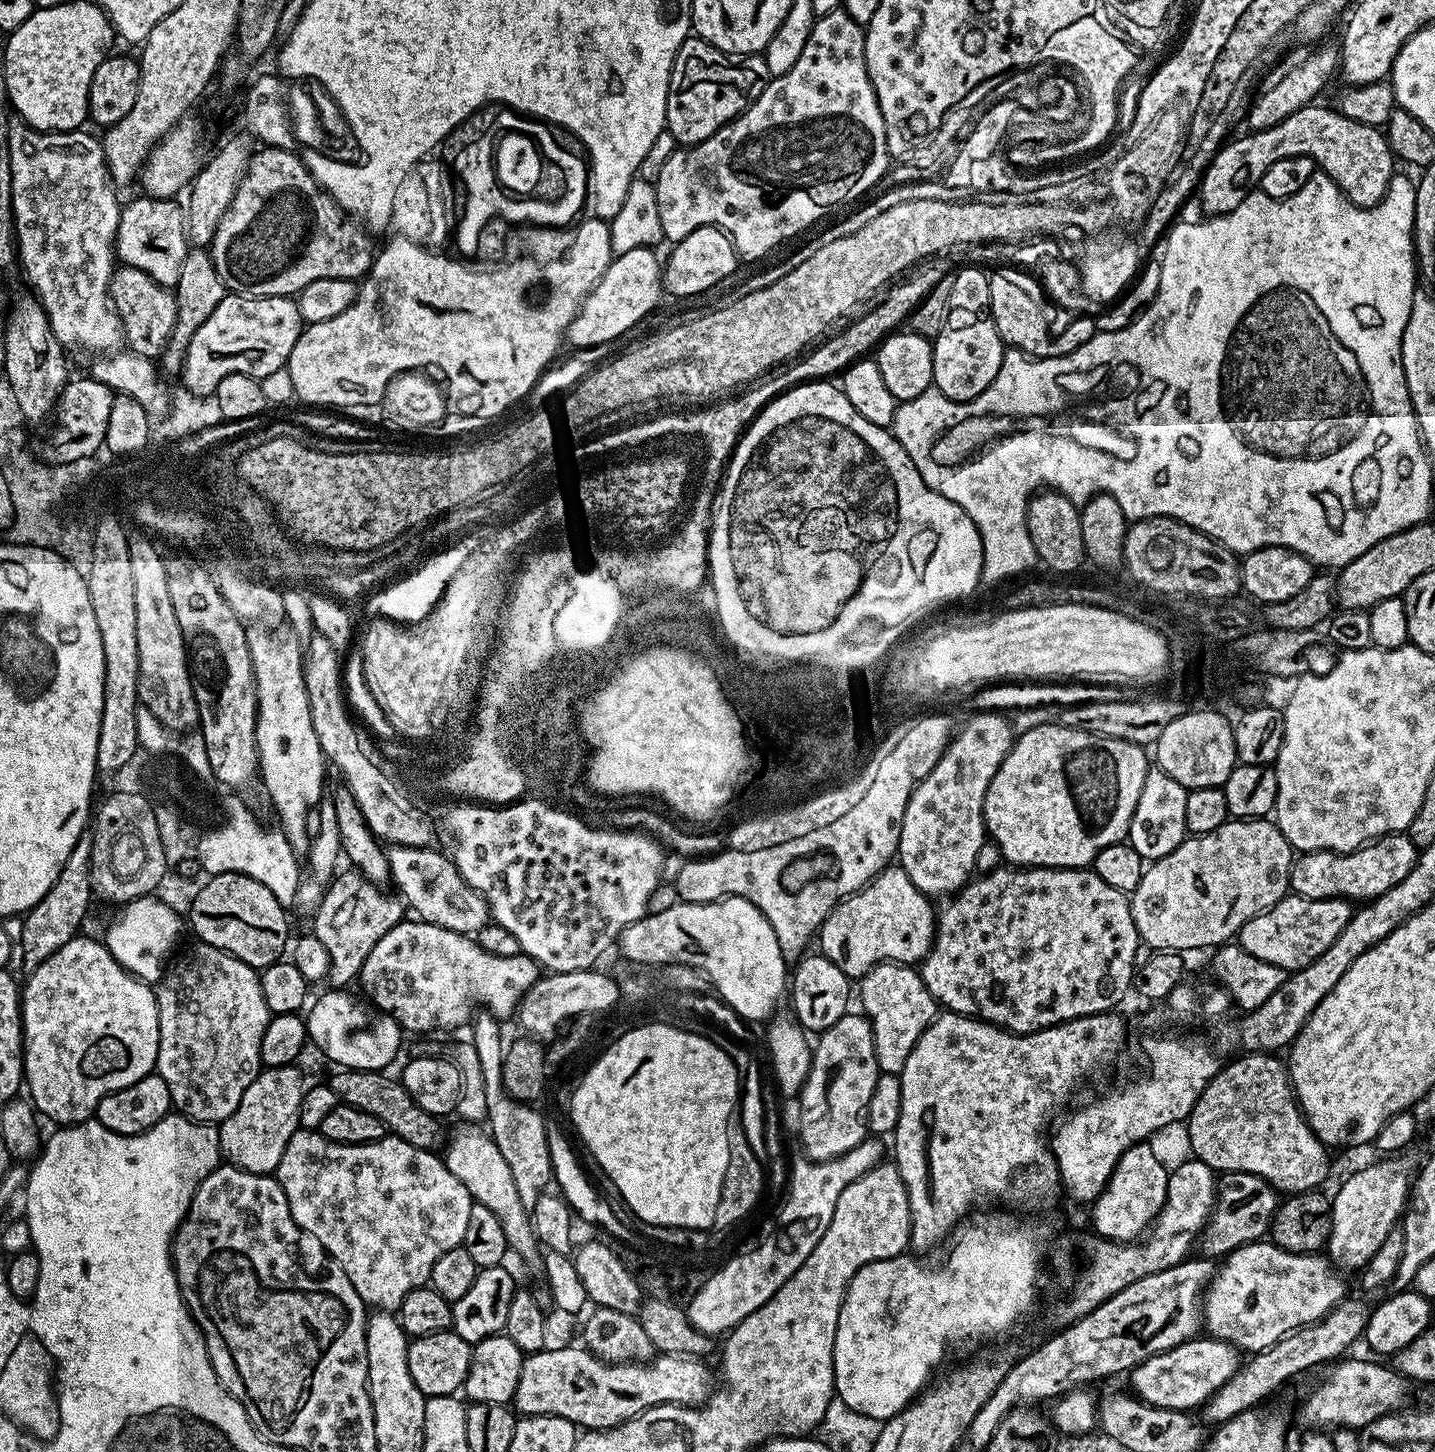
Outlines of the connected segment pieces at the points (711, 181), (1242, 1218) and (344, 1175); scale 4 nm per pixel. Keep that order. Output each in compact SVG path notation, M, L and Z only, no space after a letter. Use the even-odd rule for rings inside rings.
M838 7L834 9L830 14L819 17L817 19L816 25L810 30L810 38L806 38L806 46L802 49L802 55L799 56L798 62L794 62L793 68L791 70L786 70L786 74L781 76L773 76L769 79L766 90L762 90L762 94L758 94L758 98L753 100L752 105L749 106L745 112L740 116L735 116L730 123L726 126L722 126L714 134L710 134L710 138L706 138L702 142L697 144L689 144L687 146L677 147L675 150L677 152L672 152L664 160L664 165L660 168L660 173L654 176L654 183L656 186L656 193L658 194L658 215L662 217L662 234L664 235L665 241L669 245L675 246L682 242L682 238L686 238L686 234L694 234L694 230L699 228L720 228L724 231L729 238L732 240L732 245L736 248L736 255L741 261L744 262L755 262L762 259L764 256L768 255L769 252L781 247L785 242L791 238L795 232L800 232L803 228L808 228L811 226L815 220L820 220L824 215L827 214L831 208L836 208L839 204L844 204L847 200L859 201L864 191L869 188L869 190L875 189L876 184L883 178L885 172L888 171L890 167L890 157L888 155L888 147L886 146L886 130L884 129L884 123L882 122L882 112L878 106L878 98L876 97L876 91L874 86L870 82L870 74L866 70L866 58L864 57L864 34L865 29L858 22L854 22L854 18L850 18L850 14L844 12L843 7Z
M1226 1172L1219 1177L1216 1207L1198 1237L1198 1252L1204 1258L1227 1257L1243 1244L1255 1244L1269 1235L1278 1207L1278 1193L1261 1176L1249 1172Z
M300 1128L286 1144L282 1161L279 1162L279 1166L275 1170L276 1181L286 1194L286 1202L290 1202L292 1221L302 1230L314 1234L314 1238L318 1238L318 1242L322 1242L322 1246L327 1250L329 1256L336 1259L338 1266L342 1266L342 1270L346 1270L346 1278L350 1278L354 1290L358 1290L365 1305L371 1306L373 1309L399 1309L400 1303L406 1298L406 1294L410 1294L410 1290L423 1288L431 1281L434 1262L438 1262L438 1258L442 1258L442 1254L446 1254L446 1250L454 1250L464 1243L466 1226L474 1201L463 1182L447 1169L445 1161L439 1155L436 1157L436 1154L435 1151L412 1146L410 1142L393 1134L386 1134L378 1142L370 1142L369 1144L343 1144L342 1142L330 1142L318 1130Z

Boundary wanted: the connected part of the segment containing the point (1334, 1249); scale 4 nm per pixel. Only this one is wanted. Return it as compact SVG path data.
M1380 1158L1377 1164L1368 1164L1344 1180L1332 1202L1332 1229L1326 1245L1326 1255L1337 1269L1363 1269L1378 1254L1378 1246L1386 1242L1390 1230L1406 1211L1410 1199L1410 1172L1400 1158Z

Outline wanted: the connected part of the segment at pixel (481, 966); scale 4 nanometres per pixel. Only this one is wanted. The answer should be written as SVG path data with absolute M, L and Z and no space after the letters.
M405 918L382 938L378 946L370 950L358 977L358 984L364 987L363 995L380 1011L399 1022L401 1029L408 1032L432 1032L436 1027L460 1028L469 1023L474 1016L474 1007L483 1006L497 1018L515 1017L524 995L538 979L538 965L529 956L499 956L488 952L476 943L471 935L446 930L442 926L425 924L419 918Z

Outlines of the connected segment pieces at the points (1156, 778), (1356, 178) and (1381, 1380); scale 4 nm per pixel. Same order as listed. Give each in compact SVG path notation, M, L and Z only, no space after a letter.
M1149 767L1146 782L1142 786L1142 794L1138 794L1138 806L1134 806L1132 821L1128 827L1127 843L1138 850L1138 854L1145 862L1161 860L1170 854L1186 838L1186 798L1189 789L1183 788L1170 774L1161 768Z
M1313 102L1302 110L1294 110L1294 114L1290 114L1290 118L1282 118L1278 126L1264 128L1261 132L1249 131L1248 136L1240 136L1237 140L1229 139L1212 157L1198 185L1200 204L1208 211L1205 213L1214 217L1234 210L1234 206L1241 204L1249 192L1259 185L1262 174L1266 174L1266 170L1270 170L1274 162L1282 162L1282 158L1291 156L1312 157L1317 169L1329 176L1343 190L1346 198L1360 208L1373 208L1379 200L1383 200L1394 175L1394 157L1387 135L1375 124L1354 122L1354 118L1346 118L1335 107L1319 108L1318 105L1319 103Z
M1341 1359L1331 1369L1332 1377L1322 1381L1305 1400L1304 1409L1300 1412L1303 1427L1312 1430L1335 1430L1339 1427L1362 1430L1389 1412L1401 1411L1407 1405L1410 1384L1395 1367L1388 1365L1387 1368L1372 1360L1348 1359Z

